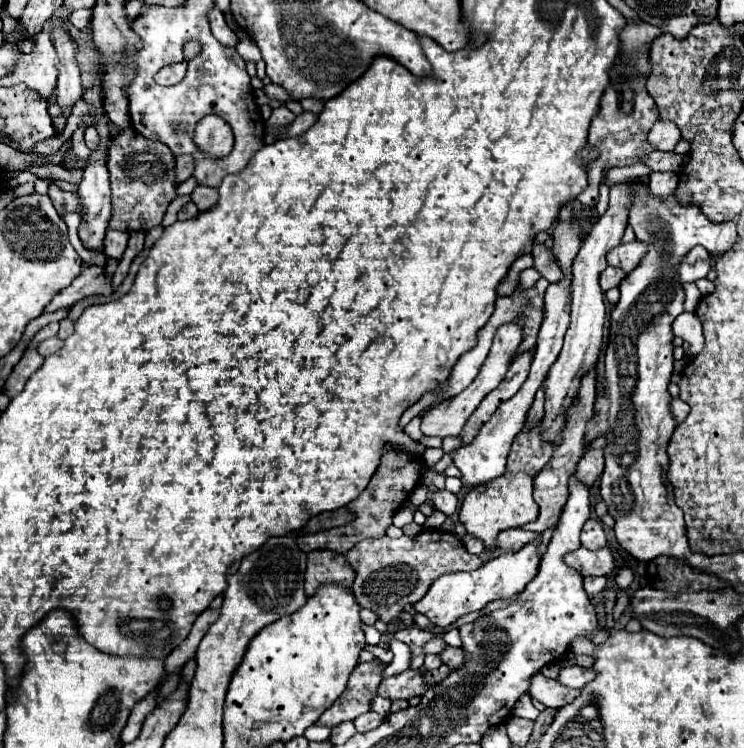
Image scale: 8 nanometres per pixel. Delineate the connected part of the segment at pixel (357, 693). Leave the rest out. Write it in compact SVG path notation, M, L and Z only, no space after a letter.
M378 658L366 664L358 664L356 670L350 674L348 688L320 716L318 724L334 728L340 722L356 720L360 714L366 714L370 710L372 698L376 696L376 688L382 682L382 672L384 672L384 664Z

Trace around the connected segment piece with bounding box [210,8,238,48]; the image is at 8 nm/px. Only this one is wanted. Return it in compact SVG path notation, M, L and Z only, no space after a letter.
M214 8L210 12L210 28L212 28L212 34L214 34L214 38L218 42L222 42L228 48L236 48L238 36L228 28L228 24L226 24L226 20L224 20L224 16L222 16L222 12L218 8Z

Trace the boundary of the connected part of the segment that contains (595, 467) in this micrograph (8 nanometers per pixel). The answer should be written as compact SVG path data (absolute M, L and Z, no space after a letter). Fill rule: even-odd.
M588 450L580 462L578 462L578 468L576 468L576 478L580 482L584 482L586 486L592 486L592 482L602 474L604 470L604 454L602 450Z

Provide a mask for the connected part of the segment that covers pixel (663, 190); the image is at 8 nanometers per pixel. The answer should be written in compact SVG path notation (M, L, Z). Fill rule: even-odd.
M652 172L650 174L650 190L660 196L660 198L668 198L670 194L674 194L676 186L678 186L678 174L676 172Z

